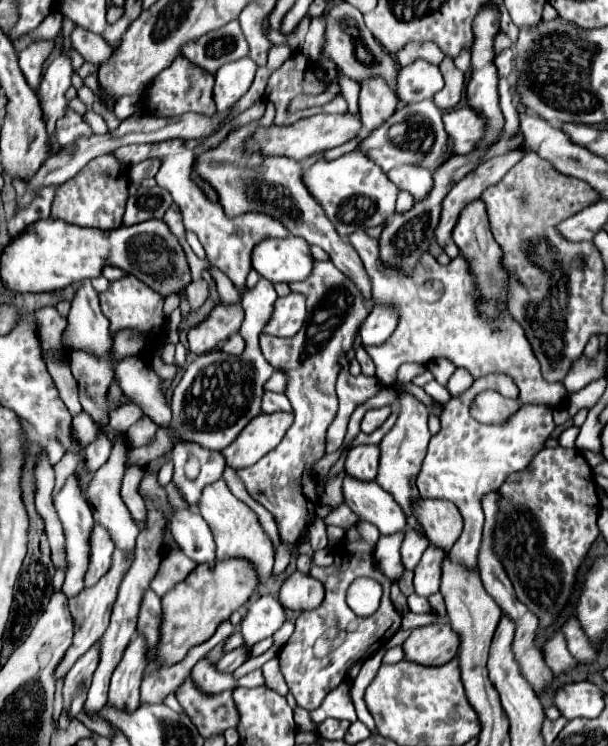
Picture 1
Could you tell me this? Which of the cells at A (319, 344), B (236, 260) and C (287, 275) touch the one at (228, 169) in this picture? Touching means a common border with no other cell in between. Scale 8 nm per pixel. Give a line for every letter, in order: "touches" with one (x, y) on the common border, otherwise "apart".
A: touches (349, 278)
B: touches (260, 212)
C: touches (302, 238)

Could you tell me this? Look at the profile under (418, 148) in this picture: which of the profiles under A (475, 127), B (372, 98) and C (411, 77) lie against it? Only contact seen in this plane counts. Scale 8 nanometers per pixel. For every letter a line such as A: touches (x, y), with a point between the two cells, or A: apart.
A: touches (446, 133)
B: touches (384, 121)
C: touches (420, 101)

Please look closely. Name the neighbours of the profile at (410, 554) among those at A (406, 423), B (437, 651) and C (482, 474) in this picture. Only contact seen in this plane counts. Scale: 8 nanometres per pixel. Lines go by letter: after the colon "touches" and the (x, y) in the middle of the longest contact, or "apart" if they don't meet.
A: touches (414, 528)
B: apart
C: apart

